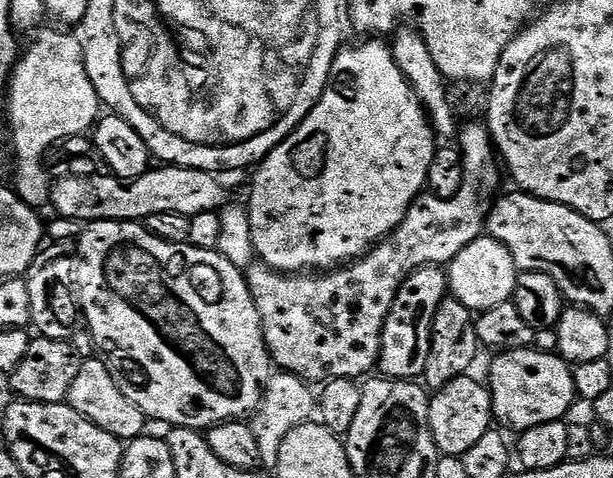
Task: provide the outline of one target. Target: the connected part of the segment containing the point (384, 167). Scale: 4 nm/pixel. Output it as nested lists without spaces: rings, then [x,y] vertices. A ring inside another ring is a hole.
[[[362,40],[359,42],[362,42],[359,46],[347,45],[338,51],[336,60],[332,64],[332,72],[328,76],[328,84],[324,88],[320,100],[312,108],[312,112],[308,112],[306,119],[263,162],[259,162],[253,171],[253,174],[255,173],[254,183],[250,186],[248,213],[254,252],[265,265],[271,266],[274,270],[280,270],[284,274],[325,272],[362,257],[367,250],[377,246],[383,238],[387,238],[397,228],[400,220],[414,205],[415,200],[427,189],[426,177],[428,176],[428,168],[432,168],[436,135],[433,126],[430,125],[429,118],[426,116],[426,109],[422,107],[416,92],[408,84],[404,72],[400,72],[389,45],[382,40]]]

